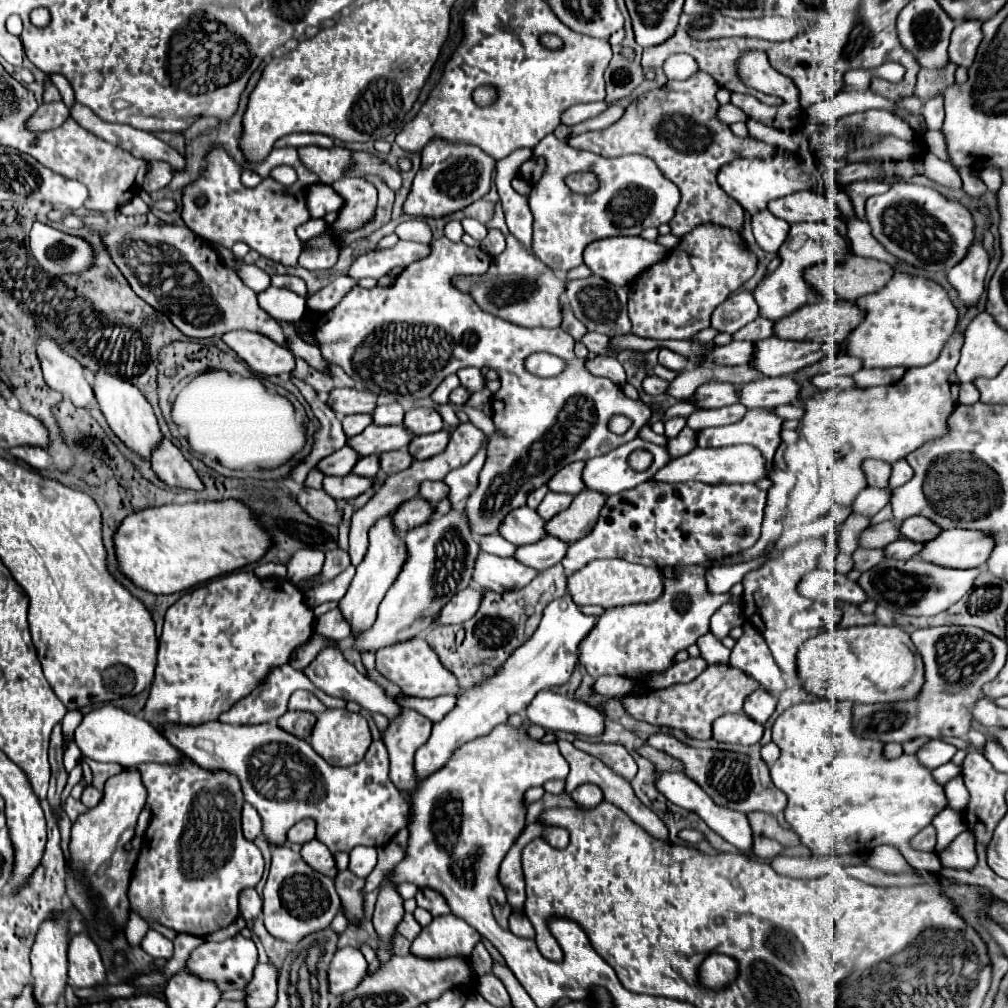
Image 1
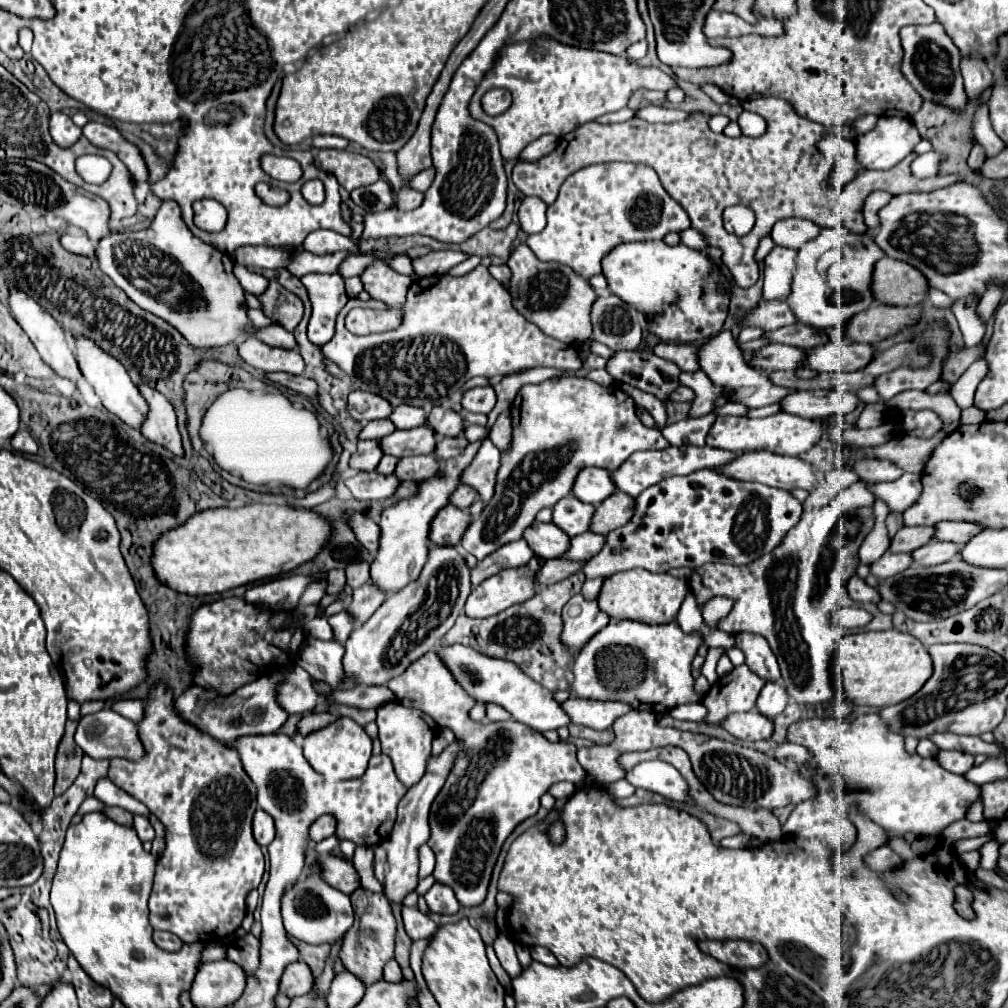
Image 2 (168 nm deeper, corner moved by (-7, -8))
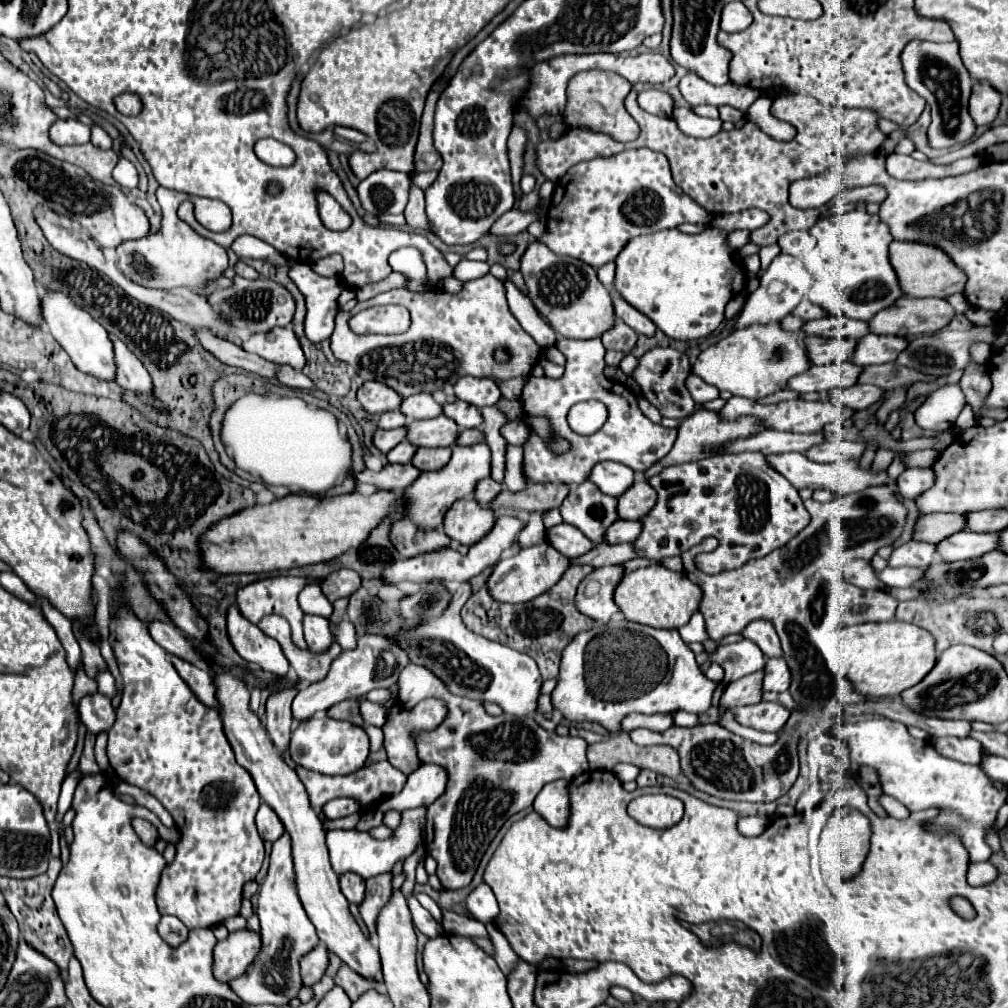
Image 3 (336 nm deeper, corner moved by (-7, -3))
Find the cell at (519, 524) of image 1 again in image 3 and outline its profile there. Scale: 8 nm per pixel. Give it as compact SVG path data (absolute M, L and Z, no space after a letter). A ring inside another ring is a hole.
M568 523L556 525L556 529L548 529L546 537L568 559L576 559L576 557L588 553L590 549L594 549L594 543L584 533L580 533L580 529L576 529L574 525L568 525Z

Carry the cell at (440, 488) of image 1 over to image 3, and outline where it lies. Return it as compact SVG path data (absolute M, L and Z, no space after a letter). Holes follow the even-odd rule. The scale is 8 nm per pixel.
M488 477L488 479L480 481L480 485L476 487L474 497L476 497L476 501L480 501L480 505L490 505L502 489L504 489L504 483L498 483L498 481Z

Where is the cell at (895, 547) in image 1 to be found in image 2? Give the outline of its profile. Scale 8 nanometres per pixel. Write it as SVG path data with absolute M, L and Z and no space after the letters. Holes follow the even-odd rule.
M928 542L922 548L918 548L916 552L912 552L912 564L918 566L932 566L932 564L940 564L946 562L954 556L958 556L958 548L956 544L950 542Z

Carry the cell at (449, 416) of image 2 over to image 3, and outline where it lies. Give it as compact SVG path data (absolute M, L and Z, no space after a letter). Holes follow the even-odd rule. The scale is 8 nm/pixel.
M458 399L454 403L446 403L444 405L444 415L454 419L460 429L480 427L484 423L482 413L480 413L478 407L470 405L470 403L464 403L464 401L458 401Z

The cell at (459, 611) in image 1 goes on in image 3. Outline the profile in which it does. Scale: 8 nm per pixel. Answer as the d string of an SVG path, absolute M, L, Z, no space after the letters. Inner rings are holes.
M544 541L538 545L526 547L508 559L500 559L488 579L488 587L492 597L496 597L496 601L524 603L524 601L532 601L534 597L546 593L552 585L556 585L568 567L570 567L570 559Z

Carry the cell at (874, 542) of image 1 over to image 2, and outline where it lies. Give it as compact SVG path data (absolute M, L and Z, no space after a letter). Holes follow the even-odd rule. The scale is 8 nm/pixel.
M904 526L896 532L896 536L892 538L888 550L894 552L894 554L912 552L912 550L924 546L932 538L932 534L934 534L932 526L912 526L912 528Z

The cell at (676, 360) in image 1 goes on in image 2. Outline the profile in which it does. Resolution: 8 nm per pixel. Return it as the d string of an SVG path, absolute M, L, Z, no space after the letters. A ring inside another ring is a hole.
M660 342L654 352L664 358L664 360L670 360L674 362L680 370L684 372L694 372L698 370L698 362L696 362L696 344L664 344Z

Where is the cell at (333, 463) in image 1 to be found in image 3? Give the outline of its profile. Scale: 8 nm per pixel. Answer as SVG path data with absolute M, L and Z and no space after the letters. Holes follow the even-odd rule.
M398 427L398 429L390 429L390 431L384 431L384 429L378 429L376 435L374 435L374 445L382 451L382 453L388 453L392 447L396 447L398 443L402 443L406 439L406 427Z

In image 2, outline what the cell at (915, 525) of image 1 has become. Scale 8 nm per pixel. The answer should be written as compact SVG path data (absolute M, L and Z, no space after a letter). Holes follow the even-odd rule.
M938 522L934 524L934 542L954 542L964 544L968 538L976 536L982 528L974 526L972 522Z

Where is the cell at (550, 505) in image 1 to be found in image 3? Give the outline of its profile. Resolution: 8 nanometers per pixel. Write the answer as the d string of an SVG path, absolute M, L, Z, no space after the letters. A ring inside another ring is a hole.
M592 481L570 487L568 497L560 505L566 523L576 525L592 543L604 543L606 529L618 521L618 499L604 495Z

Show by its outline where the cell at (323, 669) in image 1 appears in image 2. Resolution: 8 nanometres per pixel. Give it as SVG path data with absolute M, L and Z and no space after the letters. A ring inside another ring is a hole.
M306 638L306 644L300 648L296 662L318 682L328 684L332 690L344 688L344 666L342 666L344 648L336 642L324 642L316 638Z

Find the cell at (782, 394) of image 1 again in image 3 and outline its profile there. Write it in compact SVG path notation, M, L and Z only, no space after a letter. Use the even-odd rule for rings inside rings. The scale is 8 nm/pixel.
M854 385L854 387L848 387L848 389L834 389L830 391L828 399L834 401L834 403L842 403L842 405L848 405L852 409L868 409L870 405L878 403L884 395L884 389L876 387L876 385Z

